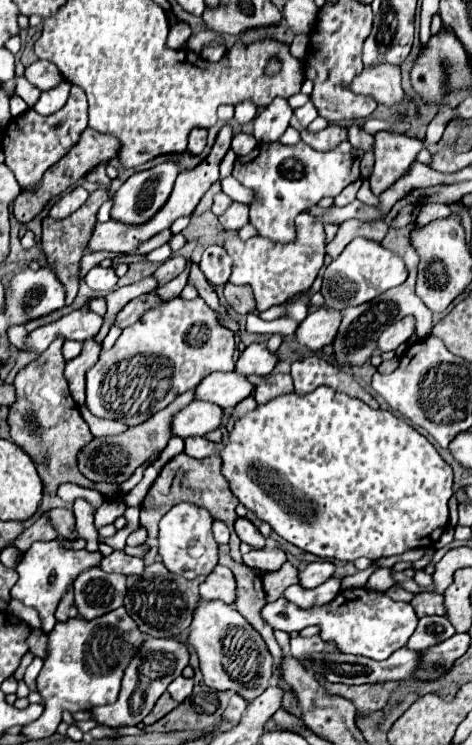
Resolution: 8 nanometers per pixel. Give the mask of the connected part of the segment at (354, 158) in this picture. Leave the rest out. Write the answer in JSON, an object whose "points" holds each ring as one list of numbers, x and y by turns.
{"points":[[277,142,257,146,249,158,237,158,233,176,247,188,259,194,259,202,251,206,249,222,259,230,261,236,275,242,289,242,295,236,293,218,305,208,315,206,325,196,339,196,341,190,361,178,359,164,363,150,353,148,349,142,341,142,333,150,317,152,305,142,293,146,281,146]]}

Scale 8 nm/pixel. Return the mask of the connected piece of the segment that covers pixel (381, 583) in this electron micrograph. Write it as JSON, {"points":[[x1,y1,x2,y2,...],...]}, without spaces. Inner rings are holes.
{"points":[[379,568,371,574,369,582,367,582,367,590,375,590,375,592,387,592,391,586,395,584,393,576,391,576,391,568]]}

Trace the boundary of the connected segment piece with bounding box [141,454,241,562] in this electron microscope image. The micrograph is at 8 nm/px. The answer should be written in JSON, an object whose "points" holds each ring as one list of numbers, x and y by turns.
{"points":[[179,454,175,456,175,472,171,472,171,478,169,478,169,472,163,470,161,478,157,480,157,484,149,490,147,498,143,500,141,504,141,526,147,530,147,538,149,542,155,542,157,538,157,524,159,520,163,518,163,514,173,506,173,504,179,504,179,502,193,502,197,506,203,506,209,510,209,514,215,518,215,520,221,520,227,524,227,528,231,530,231,558,241,562,241,552,239,552,239,536,233,532,233,524,237,520,237,514,235,514,235,508,237,508,237,498,233,498,233,494,229,492,229,484,225,484,225,478,221,476,221,458,217,454,213,456,207,456,203,460,189,460,189,456,185,454]]}

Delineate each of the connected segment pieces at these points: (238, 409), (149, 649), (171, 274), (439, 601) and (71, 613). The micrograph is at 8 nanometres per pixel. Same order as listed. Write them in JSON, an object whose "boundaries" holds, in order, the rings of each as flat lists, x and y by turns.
{"boundaries":[[[250,395,245,400,242,400,239,404,235,406,234,412,229,418,229,422,226,424,226,429,230,432,233,429,234,421,239,420,242,418,247,412,255,409,257,407,254,395]],[[145,638,143,646,135,652,129,666,125,668,123,680,121,680,121,692,119,698,113,704,89,708,91,718,97,724,105,724,109,728,121,728,121,726,137,726,155,706,157,698,167,690,167,686,183,672,183,668,189,664,189,650,187,644,175,640,175,638]],[[171,256,171,258,167,258,159,268,157,268,157,272,153,274,157,280,159,280,159,284,163,286,163,284,167,284,169,280,173,280,173,278,177,278,181,272,183,272,183,268,185,268,185,264,187,264,187,260,183,258,183,256]],[[437,592,415,594,415,598,411,600,411,606,415,608,415,614,419,618,423,618,423,616,445,616,443,594,437,594]],[[71,584,67,593,63,596,58,605,55,617,57,621,65,622,78,615,78,610,74,603,73,584]]]}

